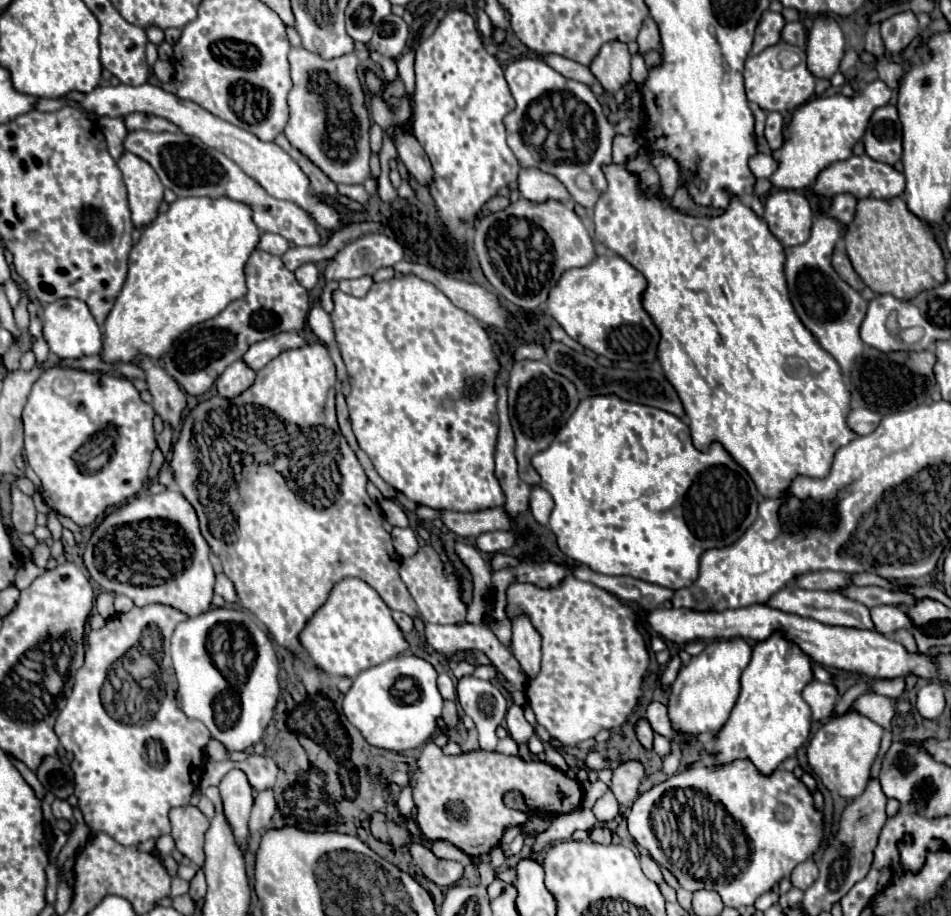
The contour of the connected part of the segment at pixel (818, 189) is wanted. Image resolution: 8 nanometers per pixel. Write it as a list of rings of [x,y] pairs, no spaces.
[[[852,155],[850,159],[836,161],[836,163],[828,165],[828,167],[816,177],[816,183],[814,183],[812,189],[814,189],[816,195],[824,195],[824,197],[836,197],[836,195],[840,195],[840,193],[850,193],[850,195],[854,195],[856,199],[862,199],[862,197],[892,199],[892,197],[898,197],[898,195],[904,191],[904,175],[898,173],[892,165],[874,161],[874,159],[870,159],[868,155],[860,155],[860,157]]]

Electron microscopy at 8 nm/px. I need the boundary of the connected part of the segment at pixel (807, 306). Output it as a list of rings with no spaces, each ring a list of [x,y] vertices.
[[[818,215],[812,225],[810,239],[802,245],[784,249],[786,251],[784,271],[786,271],[786,281],[790,289],[790,301],[800,321],[814,335],[820,347],[838,361],[838,365],[842,367],[842,373],[848,375],[864,349],[864,343],[860,339],[860,323],[866,317],[868,301],[862,299],[862,295],[854,291],[846,281],[842,281],[838,273],[832,269],[830,259],[832,259],[834,243],[840,237],[842,237],[840,223]]]

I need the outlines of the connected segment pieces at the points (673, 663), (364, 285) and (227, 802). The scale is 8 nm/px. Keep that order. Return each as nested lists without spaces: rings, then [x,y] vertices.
[[[676,655],[676,657],[672,657],[672,659],[668,661],[668,665],[666,665],[666,671],[664,671],[664,675],[662,675],[662,685],[664,685],[664,687],[672,685],[672,681],[676,679],[676,673],[678,673],[678,669],[680,669],[680,657]]]
[[[358,277],[358,279],[344,279],[340,281],[340,289],[348,295],[354,297],[364,297],[368,293],[368,289],[372,287],[372,277]]]
[[[232,769],[220,781],[220,795],[224,801],[224,813],[228,823],[234,829],[234,837],[238,845],[244,849],[248,839],[248,819],[254,803],[252,787],[248,785],[246,773],[242,769]]]

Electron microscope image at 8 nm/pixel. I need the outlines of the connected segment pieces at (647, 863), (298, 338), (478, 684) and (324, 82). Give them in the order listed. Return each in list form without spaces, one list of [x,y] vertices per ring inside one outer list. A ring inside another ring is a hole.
[[[642,853],[642,857],[640,857],[640,863],[642,863],[642,871],[644,871],[644,875],[650,879],[650,881],[654,881],[654,883],[662,883],[664,879],[662,879],[662,871],[660,871],[660,865],[650,857],[650,855],[646,855],[646,853]]]
[[[278,333],[276,337],[270,337],[270,339],[264,339],[264,341],[258,341],[254,343],[242,357],[242,361],[254,369],[254,371],[260,371],[266,363],[270,363],[274,357],[278,357],[282,351],[286,349],[296,349],[296,347],[302,347],[306,341],[302,339],[302,335],[298,333]]]
[[[466,675],[458,679],[456,691],[460,707],[476,723],[480,735],[480,749],[494,751],[498,745],[496,727],[504,721],[508,709],[508,703],[500,693],[500,687],[492,681],[482,681],[474,675]]]
[[[296,47],[290,51],[288,59],[292,65],[294,87],[288,95],[290,121],[284,135],[334,183],[364,183],[370,175],[370,115],[364,107],[364,91],[356,73],[364,59],[362,53],[354,51],[340,59],[324,61],[314,53],[308,53],[304,47]],[[316,129],[322,133],[312,133]]]

